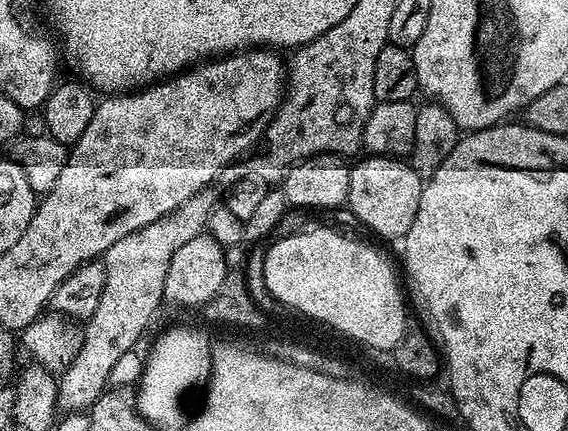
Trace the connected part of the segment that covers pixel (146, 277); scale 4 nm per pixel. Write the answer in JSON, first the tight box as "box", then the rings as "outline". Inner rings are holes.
{"box":[57,192,215,412],"outline":[[[202,192],[187,200],[175,212],[155,220],[155,224],[147,224],[147,228],[139,228],[139,232],[131,232],[131,236],[123,236],[123,240],[115,240],[111,248],[103,255],[105,268],[105,283],[103,284],[103,296],[99,296],[99,308],[95,308],[93,315],[87,319],[83,326],[81,346],[77,350],[69,365],[64,367],[59,374],[57,388],[57,404],[65,412],[85,412],[93,405],[97,397],[110,385],[111,370],[118,363],[119,356],[128,350],[134,349],[141,338],[141,333],[149,326],[153,313],[160,308],[165,298],[165,277],[167,268],[171,264],[171,256],[187,244],[187,240],[195,240],[205,229],[210,214],[215,209],[212,193]]]}

